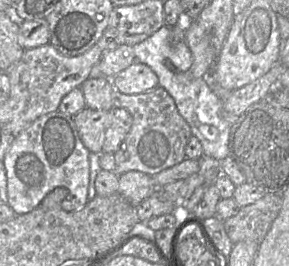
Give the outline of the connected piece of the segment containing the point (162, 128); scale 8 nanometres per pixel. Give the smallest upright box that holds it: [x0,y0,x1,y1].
[112,87,192,176]

